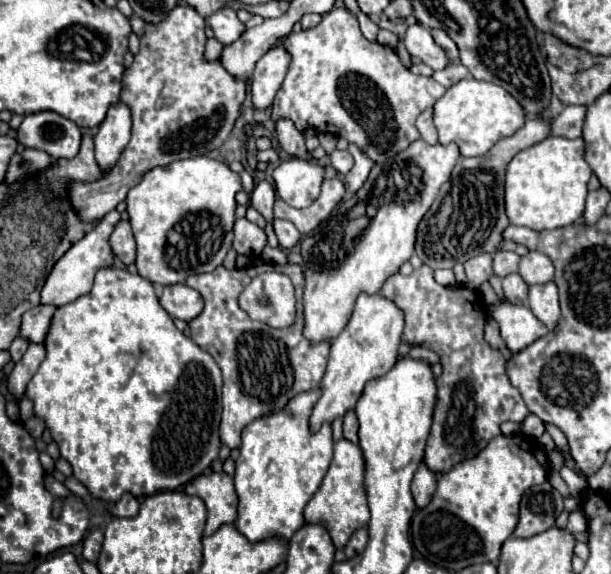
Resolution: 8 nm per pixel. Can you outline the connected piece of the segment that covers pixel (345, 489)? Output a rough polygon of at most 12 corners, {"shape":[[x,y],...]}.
{"shape":[[335,443],[305,507],[337,549],[369,523],[361,447]]}

